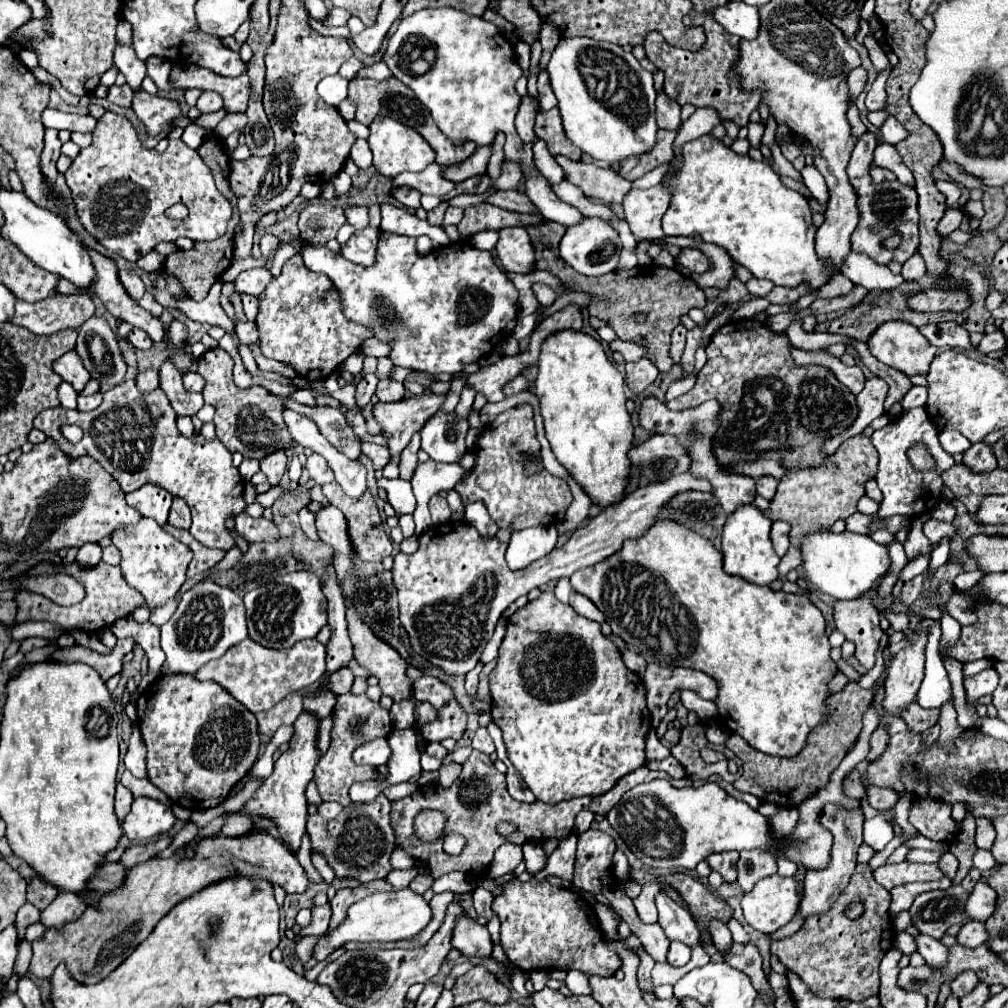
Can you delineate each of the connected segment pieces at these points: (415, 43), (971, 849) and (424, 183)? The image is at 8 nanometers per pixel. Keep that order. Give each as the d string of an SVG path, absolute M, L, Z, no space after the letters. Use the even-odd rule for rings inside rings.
M451 7L423 9L401 19L397 31L389 39L383 59L393 75L415 91L417 99L429 109L433 121L447 137L467 137L477 145L489 145L493 143L497 131L503 131L506 135L503 147L505 157L521 163L527 177L525 193L539 213L565 227L581 223L583 215L579 209L555 197L547 179L533 163L531 145L523 145L517 135L513 123L519 109L515 83L521 77L521 67L515 61L511 43L493 23Z
M967 813L963 825L961 825L961 833L955 839L955 843L951 843L949 851L957 857L959 861L959 871L957 871L955 878L952 880L952 885L959 884L969 873L969 869L973 867L973 855L977 851L975 845L975 819L971 819L971 815Z
M433 163L431 167L427 167L421 173L403 173L393 179L393 187L409 185L409 187L421 191L423 195L445 195L455 187L455 183L443 179L441 171L443 171L443 167Z

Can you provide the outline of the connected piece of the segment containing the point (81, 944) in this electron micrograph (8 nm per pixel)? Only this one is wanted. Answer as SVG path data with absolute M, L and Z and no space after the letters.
M253 831L253 833L249 833L245 837L237 837L237 839L229 839L229 837L197 839L195 849L197 849L197 855L193 859L177 861L175 857L169 857L169 859L157 859L157 857L153 857L153 859L149 859L149 861L145 861L145 863L129 869L125 885L119 891L103 895L99 907L87 907L85 913L77 921L67 923L61 931L57 931L57 929L45 929L43 939L33 941L33 959L31 959L29 971L35 977L39 977L39 979L51 981L51 975L53 975L55 967L59 963L63 963L75 981L87 983L87 985L99 983L111 971L115 971L135 951L135 947L141 941L145 941L149 937L149 933L155 929L155 925L179 901L183 901L185 897L201 891L203 887L207 887L207 885L211 885L211 883L215 883L219 879L231 877L231 875L247 875L247 877L255 875L255 877L263 877L263 879L267 879L273 885L281 885L287 893L305 893L305 889L309 885L309 879L307 879L303 867L299 865L297 857L291 855L287 851L287 847L283 847L283 843L279 843L271 835L265 835L263 831Z

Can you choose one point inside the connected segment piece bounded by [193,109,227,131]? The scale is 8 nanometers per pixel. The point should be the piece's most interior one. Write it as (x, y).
(209, 121)

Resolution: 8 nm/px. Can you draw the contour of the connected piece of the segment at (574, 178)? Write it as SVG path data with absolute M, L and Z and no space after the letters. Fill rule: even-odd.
M555 157L555 161L567 173L567 181L577 185L585 197L601 199L605 203L623 203L623 197L631 191L631 183L611 169L601 169L593 163L575 163L567 157Z

